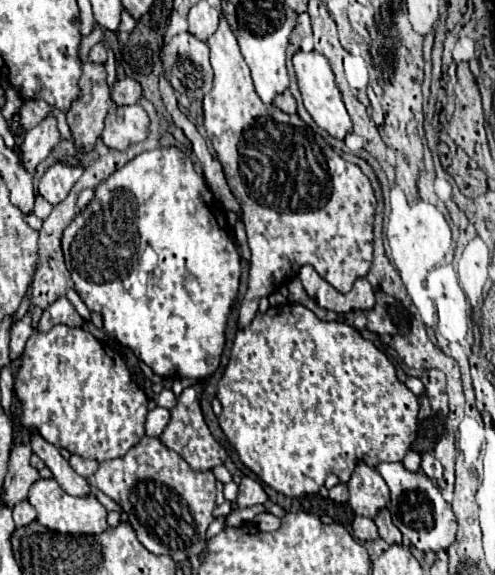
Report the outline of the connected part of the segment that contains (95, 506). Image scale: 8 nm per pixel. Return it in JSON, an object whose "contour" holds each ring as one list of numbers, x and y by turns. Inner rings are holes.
{"contour":[[54,478,48,480,38,480,32,484,28,502,36,508,38,512,38,522,44,524,50,530,62,532,62,534,102,534,108,524,106,524,106,510,104,506,96,500,96,496,86,496,86,498,76,498,66,494]]}

